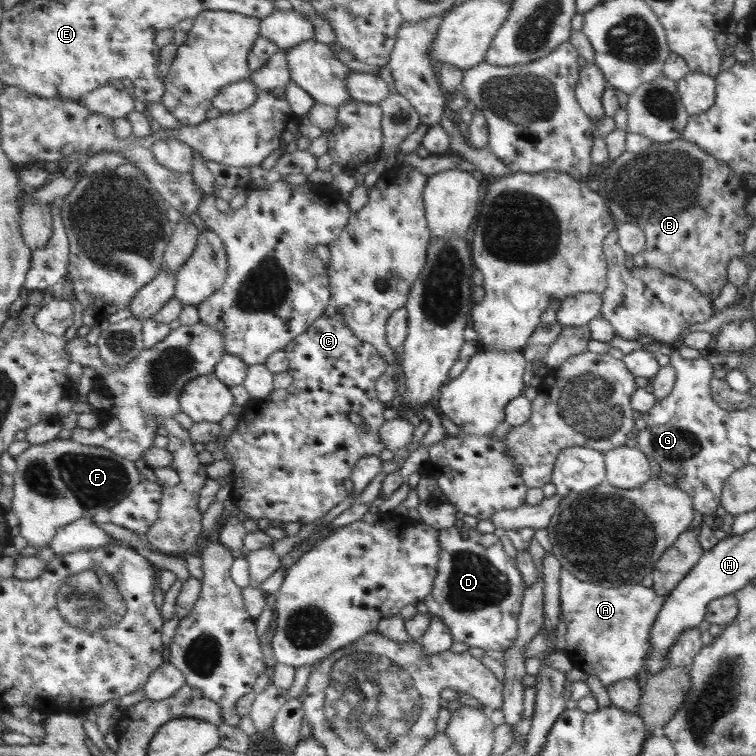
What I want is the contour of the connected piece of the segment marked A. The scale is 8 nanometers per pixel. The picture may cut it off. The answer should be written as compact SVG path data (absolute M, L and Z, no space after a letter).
M562 569L560 598L567 626L565 652L576 668L587 675L593 674L603 686L620 679L640 679L650 649L650 629L663 597L640 584L621 583L618 588L603 588Z

